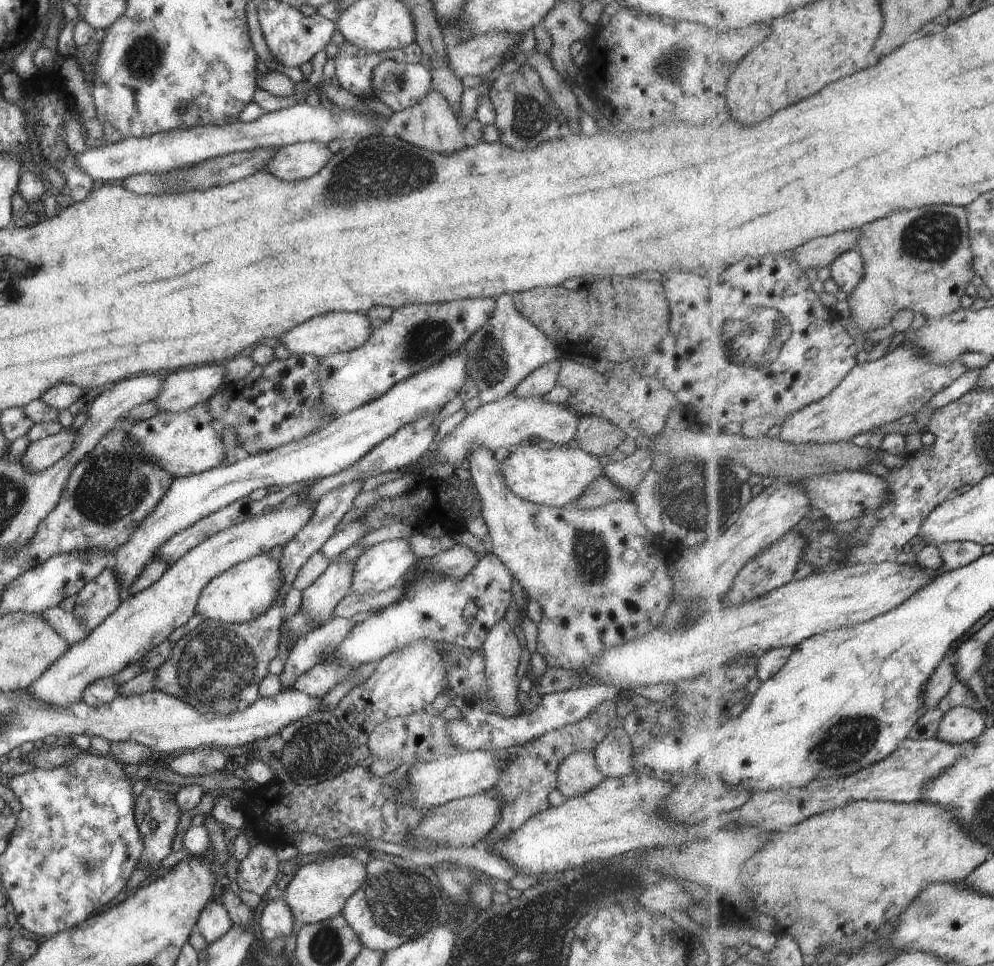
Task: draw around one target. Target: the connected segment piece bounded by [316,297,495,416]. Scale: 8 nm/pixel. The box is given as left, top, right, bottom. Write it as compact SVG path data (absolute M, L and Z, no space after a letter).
M493 297L455 300L445 304L409 304L397 308L383 324L373 329L369 338L356 349L336 352L318 359L318 385L320 399L327 416L338 416L362 404L379 398L392 384L406 379L416 372L432 367L444 356L459 350L466 340L491 316L495 304Z

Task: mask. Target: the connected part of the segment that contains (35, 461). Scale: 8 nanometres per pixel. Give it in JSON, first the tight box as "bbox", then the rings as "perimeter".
{"bbox":[20,426,74,473],"perimeter":[[[65,426],[54,435],[46,436],[27,445],[20,456],[20,463],[28,473],[38,473],[55,464],[72,447],[74,432],[69,432]]]}

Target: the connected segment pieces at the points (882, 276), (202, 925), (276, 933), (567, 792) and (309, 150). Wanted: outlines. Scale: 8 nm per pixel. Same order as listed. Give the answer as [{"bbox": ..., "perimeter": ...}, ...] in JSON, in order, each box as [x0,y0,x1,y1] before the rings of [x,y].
[{"bbox":[847,205,975,333],"perimeter":[[[927,205],[921,208],[897,211],[884,219],[866,224],[861,229],[864,230],[864,235],[861,237],[856,250],[863,255],[864,264],[866,265],[865,276],[863,277],[862,283],[847,298],[850,306],[850,317],[856,323],[861,333],[867,333],[875,329],[888,329],[888,320],[891,320],[899,310],[920,312],[927,319],[944,319],[947,315],[952,315],[960,310],[961,298],[963,298],[967,286],[971,284],[973,276],[975,276],[974,252],[970,241],[970,223],[968,220],[968,209],[966,207],[959,205]]]},{"bbox":[195,900,232,944],"perimeter":[[[217,900],[208,902],[195,921],[195,930],[209,944],[217,940],[232,925],[228,912]]]},{"bbox":[259,896,294,941],"perimeter":[[[281,896],[267,902],[259,916],[261,938],[265,941],[283,938],[283,936],[288,938],[294,930],[291,913]]]},{"bbox":[556,751,604,797],"perimeter":[[[575,751],[568,754],[556,772],[556,788],[563,796],[576,797],[591,790],[604,778],[595,764],[592,751]]]},{"bbox":[264,141,332,181],"perimeter":[[[301,141],[279,147],[264,171],[284,181],[298,181],[313,176],[327,164],[332,152],[319,141]]]}]

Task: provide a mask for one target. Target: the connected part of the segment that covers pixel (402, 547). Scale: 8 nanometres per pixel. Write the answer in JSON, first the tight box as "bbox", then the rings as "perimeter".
{"bbox":[348,539,417,594],"perimeter":[[[391,539],[371,545],[352,562],[352,581],[348,594],[384,591],[394,585],[409,568],[413,568],[417,560],[405,539]]]}

